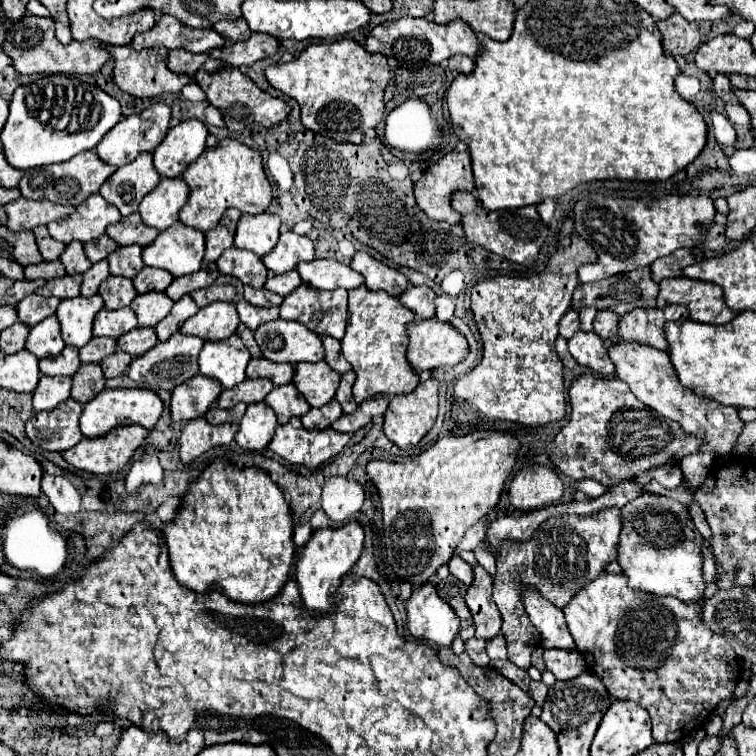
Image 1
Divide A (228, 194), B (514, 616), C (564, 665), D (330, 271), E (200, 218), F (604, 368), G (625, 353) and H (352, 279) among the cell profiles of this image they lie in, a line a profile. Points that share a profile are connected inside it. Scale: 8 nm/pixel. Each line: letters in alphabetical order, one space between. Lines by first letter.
A E
B
C
D H
F
G

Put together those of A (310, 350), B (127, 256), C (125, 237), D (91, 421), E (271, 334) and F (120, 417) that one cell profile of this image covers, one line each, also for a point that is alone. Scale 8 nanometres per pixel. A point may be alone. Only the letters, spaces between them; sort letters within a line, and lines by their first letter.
A E
B
C
D F

